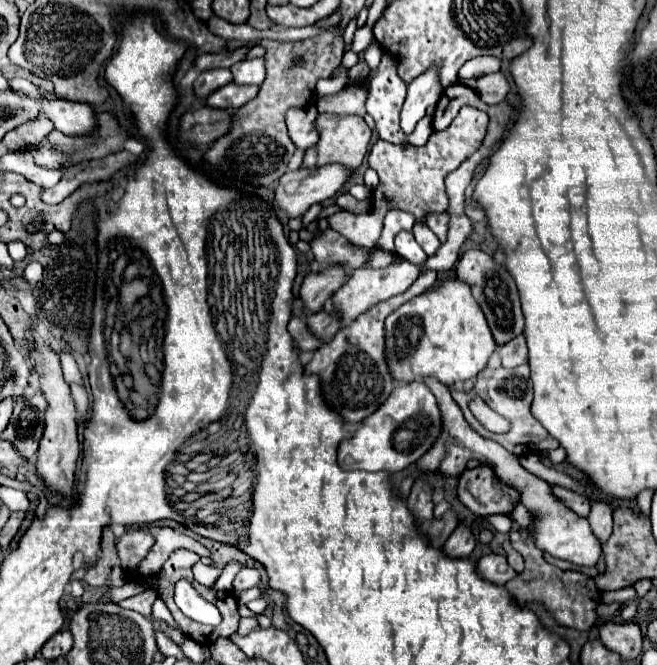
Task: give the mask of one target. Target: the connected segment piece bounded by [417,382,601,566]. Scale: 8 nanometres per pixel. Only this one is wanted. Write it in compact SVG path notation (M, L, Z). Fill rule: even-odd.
M425 382L425 384L437 398L439 412L441 412L441 432L439 432L437 440L433 442L433 446L417 460L417 466L423 472L439 470L439 474L443 474L443 476L459 476L467 468L467 462L477 458L481 464L487 464L489 468L493 468L493 472L497 474L497 478L501 482L505 482L507 486L513 486L519 492L519 502L533 514L533 522L527 526L527 532L531 534L531 540L539 550L545 550L553 558L561 558L561 560L567 560L577 566L595 566L601 556L601 544L593 536L587 518L577 516L561 500L557 500L557 496L551 490L551 484L547 484L539 476L533 476L529 470L525 470L519 464L517 456L513 456L511 452L501 448L497 442L487 440L481 434L477 434L469 426L469 422L463 418L463 412L457 406L457 402L453 400L447 386L441 386L441 382Z

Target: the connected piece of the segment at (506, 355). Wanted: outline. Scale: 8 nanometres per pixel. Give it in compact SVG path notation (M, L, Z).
M519 334L515 336L513 340L501 344L497 348L499 356L501 356L501 362L505 368L515 368L515 366L521 366L521 364L527 364L527 342L525 342L525 334Z

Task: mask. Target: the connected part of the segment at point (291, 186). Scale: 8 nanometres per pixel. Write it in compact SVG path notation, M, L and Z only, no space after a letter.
M337 164L317 170L301 168L297 172L287 172L275 188L275 206L289 218L297 218L313 204L335 196L349 178L351 172Z

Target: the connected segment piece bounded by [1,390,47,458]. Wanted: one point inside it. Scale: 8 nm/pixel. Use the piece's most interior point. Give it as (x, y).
(25, 430)

